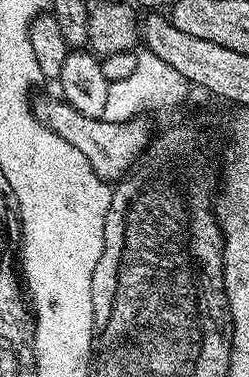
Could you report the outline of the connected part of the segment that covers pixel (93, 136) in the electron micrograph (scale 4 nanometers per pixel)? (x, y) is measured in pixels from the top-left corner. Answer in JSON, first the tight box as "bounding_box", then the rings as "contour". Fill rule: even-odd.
{"bounding_box":[34,98,149,181],"contour":[[[56,98],[57,100],[38,99],[34,103],[36,118],[54,133],[58,133],[58,137],[70,141],[70,145],[74,145],[74,149],[81,151],[82,157],[86,157],[86,161],[90,161],[90,165],[98,173],[100,179],[105,181],[123,179],[129,168],[143,156],[149,146],[148,131],[140,124],[140,121],[105,123],[103,119],[86,117],[82,113],[78,113],[69,103],[61,101],[59,98]]]}

